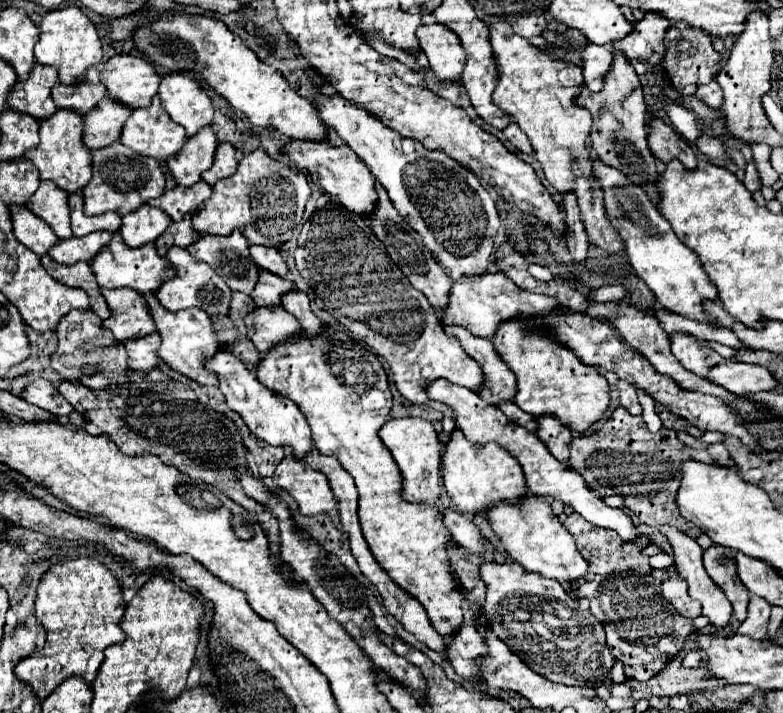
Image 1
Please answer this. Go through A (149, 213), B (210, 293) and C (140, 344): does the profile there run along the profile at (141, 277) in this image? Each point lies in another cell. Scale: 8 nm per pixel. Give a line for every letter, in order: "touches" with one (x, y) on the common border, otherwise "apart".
A: touches (132, 246)
B: touches (171, 277)
C: apart

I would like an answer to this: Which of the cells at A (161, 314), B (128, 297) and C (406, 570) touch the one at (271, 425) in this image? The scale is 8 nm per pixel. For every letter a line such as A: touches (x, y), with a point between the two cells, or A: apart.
A: touches (212, 371)
B: apart
C: touches (291, 400)

